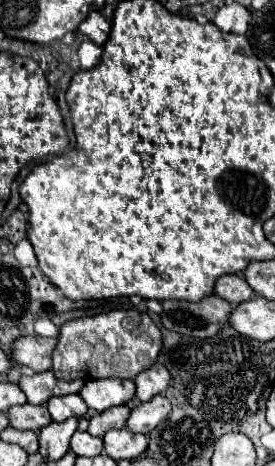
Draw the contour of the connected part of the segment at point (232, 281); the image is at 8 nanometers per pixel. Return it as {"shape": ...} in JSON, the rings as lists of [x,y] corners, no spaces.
{"shape":[[[223,275],[215,283],[215,295],[221,295],[233,305],[239,305],[247,299],[251,299],[255,293],[251,291],[249,283],[243,279],[243,275]]]}

